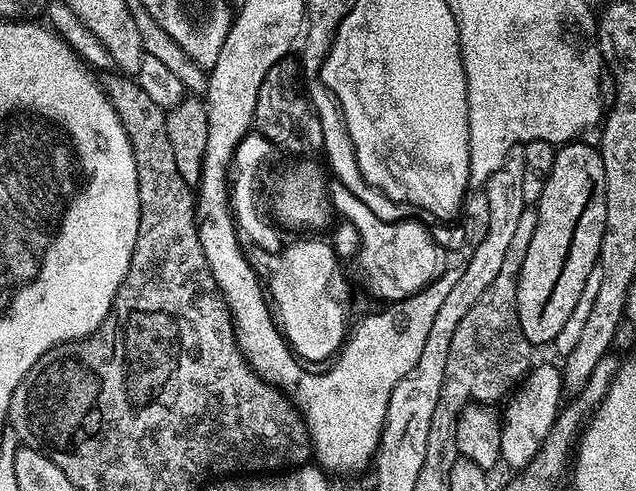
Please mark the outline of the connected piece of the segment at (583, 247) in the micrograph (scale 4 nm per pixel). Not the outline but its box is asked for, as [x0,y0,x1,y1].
[516,140,606,348]

